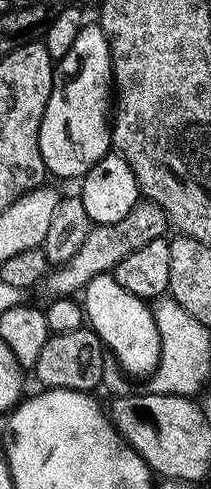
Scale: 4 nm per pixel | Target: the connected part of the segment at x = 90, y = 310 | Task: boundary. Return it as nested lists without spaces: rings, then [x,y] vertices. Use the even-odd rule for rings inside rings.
[[[112,273],[97,275],[87,281],[83,290],[83,310],[88,326],[92,327],[93,332],[97,334],[102,343],[105,344],[105,350],[110,356],[117,358],[117,363],[129,375],[145,375],[152,376],[157,369],[157,362],[160,359],[160,335],[159,329],[156,328],[155,317],[153,316],[153,308],[148,302],[139,297],[135,297],[135,293],[127,293],[127,289],[123,289],[123,285],[119,285],[119,281],[115,281]]]

